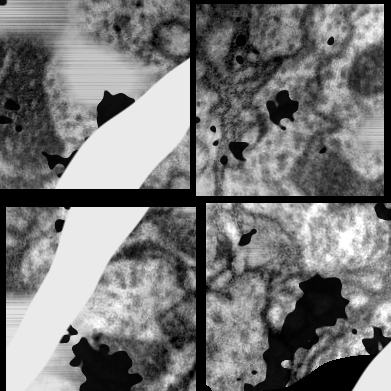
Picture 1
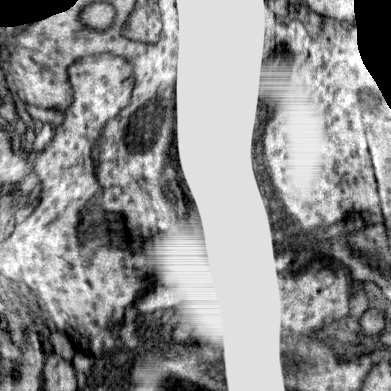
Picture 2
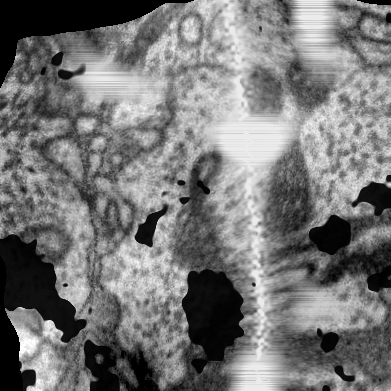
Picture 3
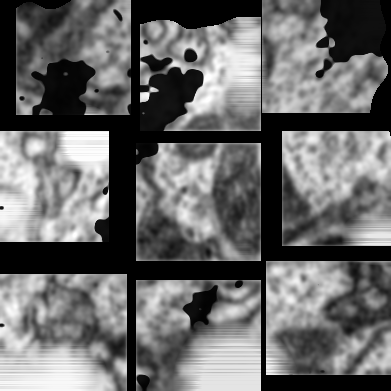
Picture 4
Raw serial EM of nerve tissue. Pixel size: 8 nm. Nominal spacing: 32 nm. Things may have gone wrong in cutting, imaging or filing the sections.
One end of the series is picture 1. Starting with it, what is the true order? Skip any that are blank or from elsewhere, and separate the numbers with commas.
1, 4, 2, 3

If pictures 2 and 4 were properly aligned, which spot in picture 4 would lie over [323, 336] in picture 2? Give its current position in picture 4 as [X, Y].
[330, 313]

